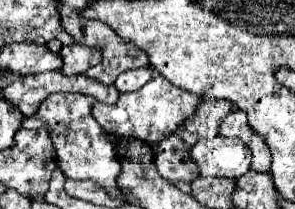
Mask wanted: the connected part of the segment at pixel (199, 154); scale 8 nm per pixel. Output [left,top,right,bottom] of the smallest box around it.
[191,135,251,177]

